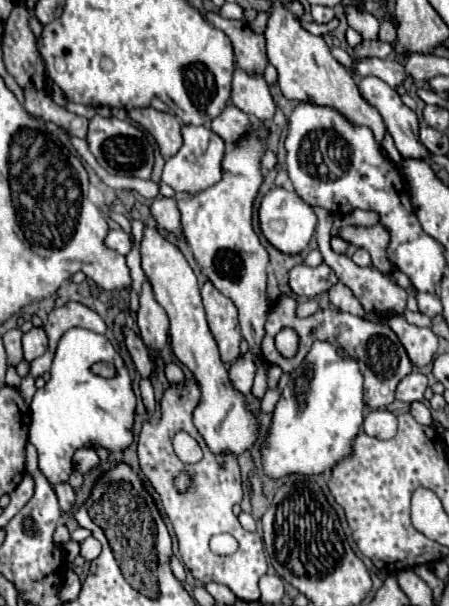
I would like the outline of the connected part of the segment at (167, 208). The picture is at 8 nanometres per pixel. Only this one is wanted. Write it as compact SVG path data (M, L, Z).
M178 194L172 198L154 198L150 204L150 212L152 218L156 220L158 228L168 230L172 234L176 234L176 238L184 238L182 236L182 226L180 226L180 210L178 210Z

